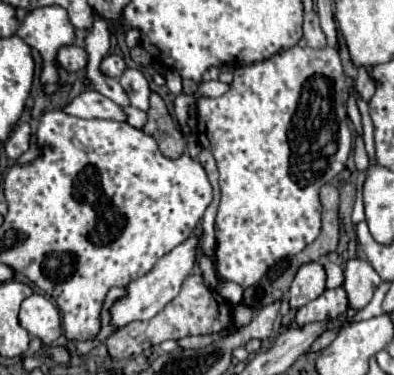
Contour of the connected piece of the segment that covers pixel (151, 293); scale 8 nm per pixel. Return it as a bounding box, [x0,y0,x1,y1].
[111,237,199,327]

